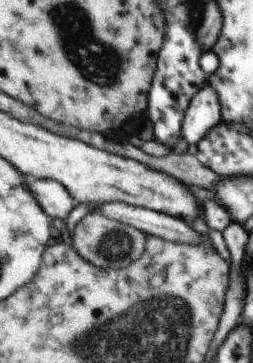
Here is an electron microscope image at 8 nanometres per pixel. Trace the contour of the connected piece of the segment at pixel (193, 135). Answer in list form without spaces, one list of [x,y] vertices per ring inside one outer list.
[[[204,83],[204,87],[191,100],[190,109],[183,119],[184,141],[190,145],[197,145],[210,129],[214,129],[220,123],[221,119],[222,111],[218,95],[210,87],[210,83]]]

